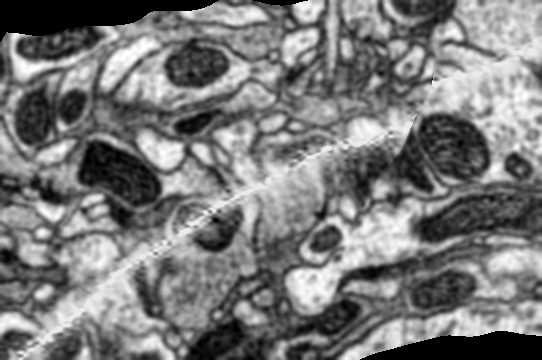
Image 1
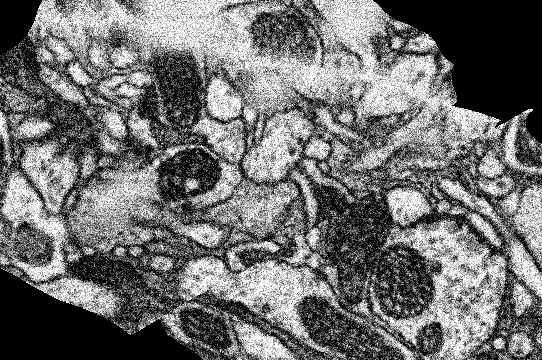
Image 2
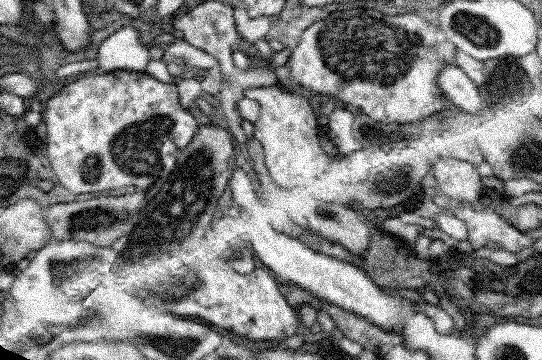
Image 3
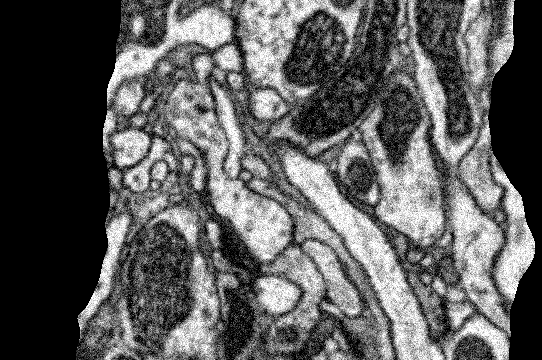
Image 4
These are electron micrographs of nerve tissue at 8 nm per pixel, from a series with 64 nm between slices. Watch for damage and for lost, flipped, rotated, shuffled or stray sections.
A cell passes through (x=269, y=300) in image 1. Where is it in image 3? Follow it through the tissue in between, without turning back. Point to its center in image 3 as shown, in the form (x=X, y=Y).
(x=306, y=315)

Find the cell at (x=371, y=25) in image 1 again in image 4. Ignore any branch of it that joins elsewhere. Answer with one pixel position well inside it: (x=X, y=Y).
(x=128, y=99)

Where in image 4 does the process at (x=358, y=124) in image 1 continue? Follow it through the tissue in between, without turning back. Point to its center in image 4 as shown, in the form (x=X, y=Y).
(x=265, y=103)

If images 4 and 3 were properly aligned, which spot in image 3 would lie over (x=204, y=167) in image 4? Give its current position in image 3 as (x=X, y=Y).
(x=248, y=74)

